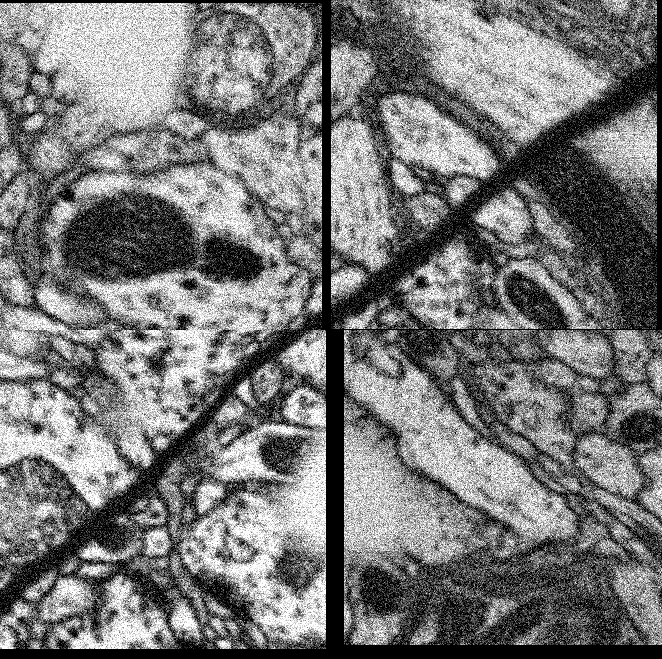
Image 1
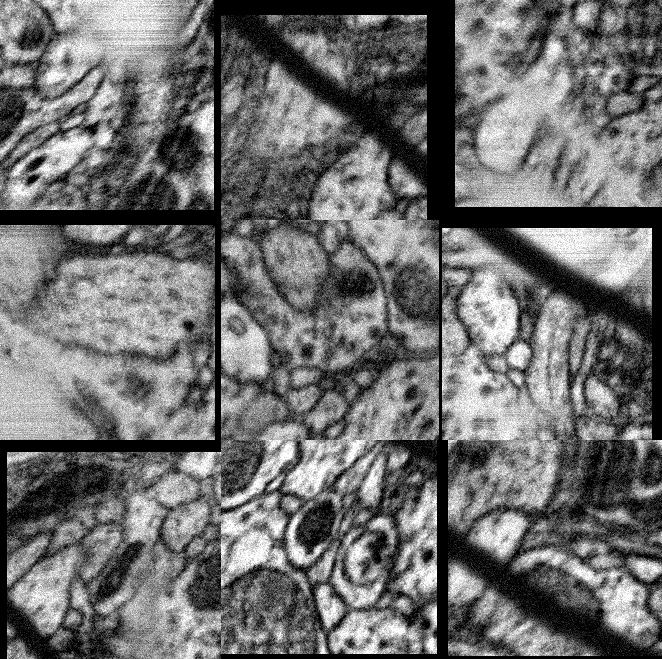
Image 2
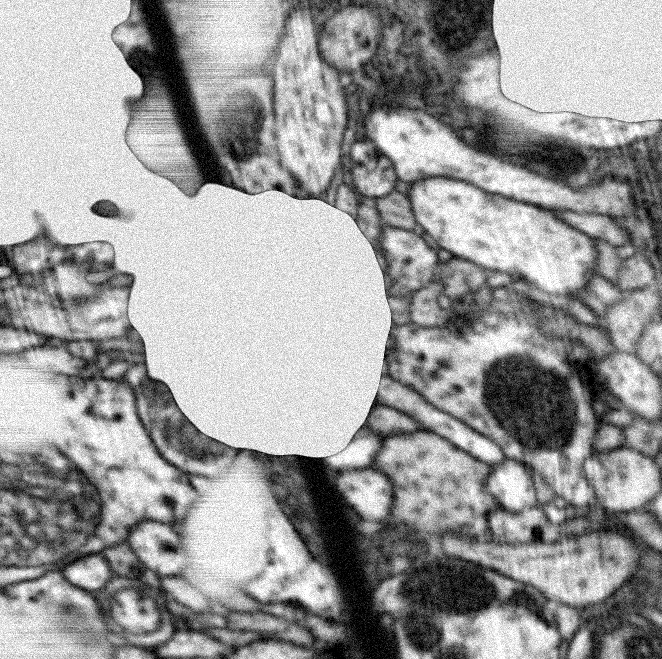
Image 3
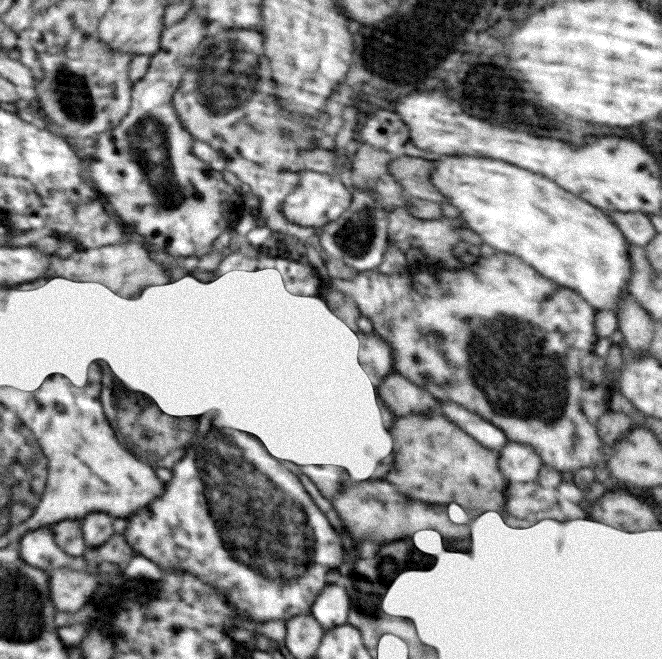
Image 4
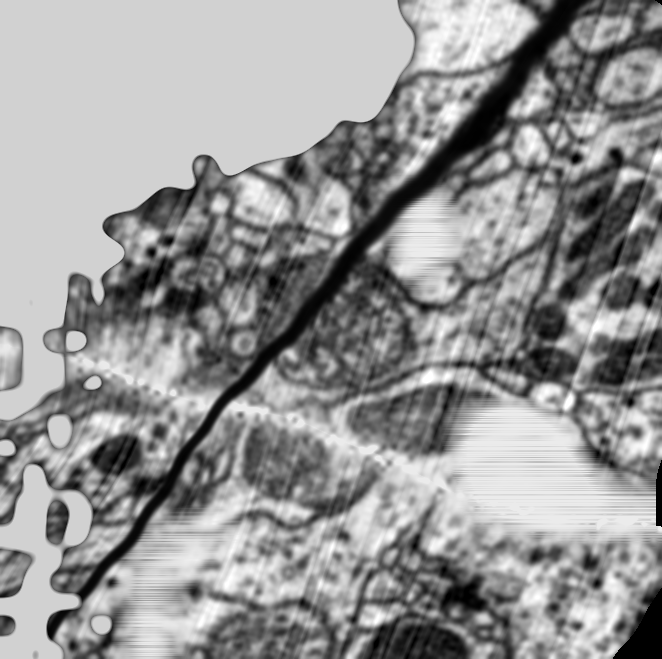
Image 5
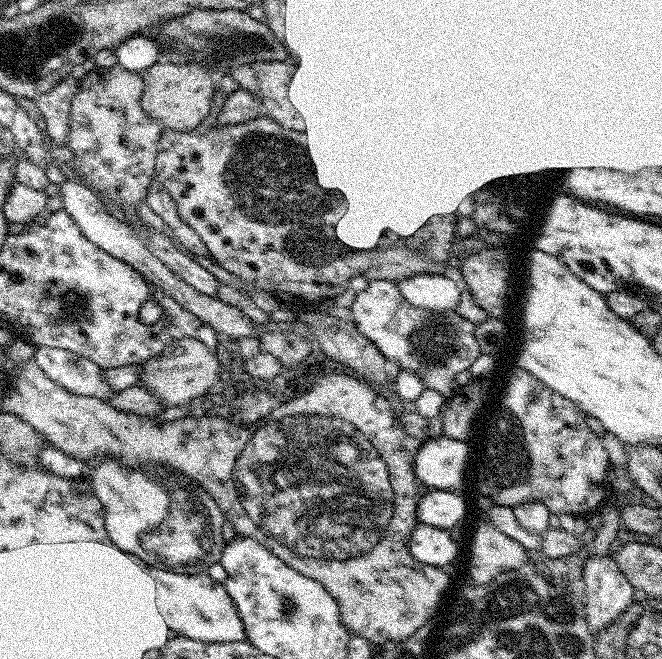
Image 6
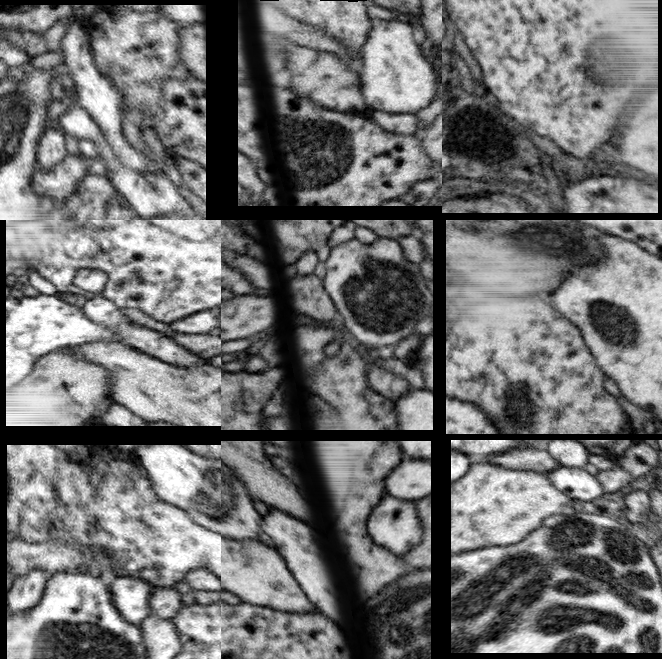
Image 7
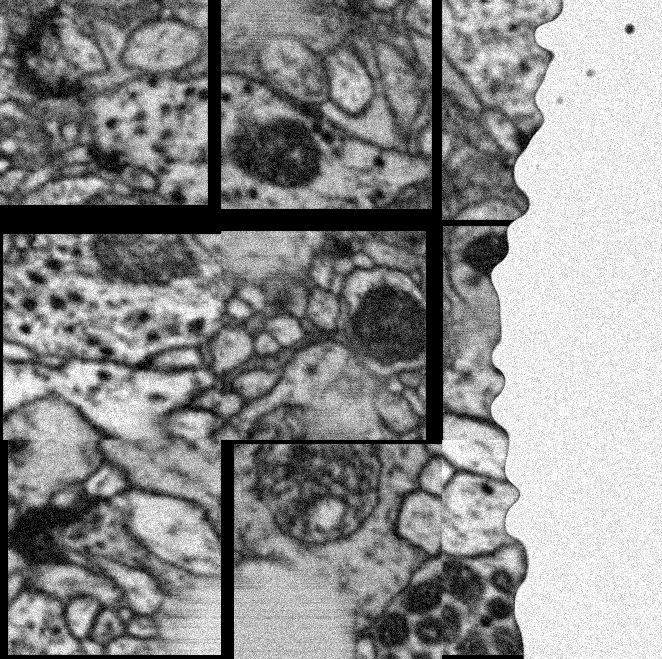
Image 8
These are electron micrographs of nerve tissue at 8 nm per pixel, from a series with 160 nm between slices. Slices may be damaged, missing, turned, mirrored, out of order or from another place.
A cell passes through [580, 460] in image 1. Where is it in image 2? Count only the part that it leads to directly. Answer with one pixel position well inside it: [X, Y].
[69, 57]

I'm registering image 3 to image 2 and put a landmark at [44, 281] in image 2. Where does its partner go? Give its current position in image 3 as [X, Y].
[318, 82]

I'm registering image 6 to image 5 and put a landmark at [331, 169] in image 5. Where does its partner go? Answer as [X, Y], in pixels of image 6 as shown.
[444, 352]

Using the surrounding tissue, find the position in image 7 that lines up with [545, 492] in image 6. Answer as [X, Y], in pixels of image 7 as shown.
[574, 445]

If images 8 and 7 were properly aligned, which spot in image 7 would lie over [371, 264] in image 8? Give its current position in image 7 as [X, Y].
[366, 231]

